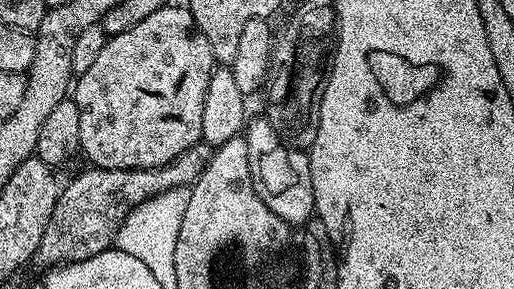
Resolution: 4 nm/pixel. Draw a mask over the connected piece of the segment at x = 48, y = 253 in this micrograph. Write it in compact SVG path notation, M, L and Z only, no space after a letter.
M202 142L159 168L87 168L87 171L77 175L58 193L55 209L43 230L34 263L43 266L42 268L50 268L83 261L105 252L114 245L118 228L129 212L145 200L169 189L188 187L196 183L208 164L210 155L210 147Z

